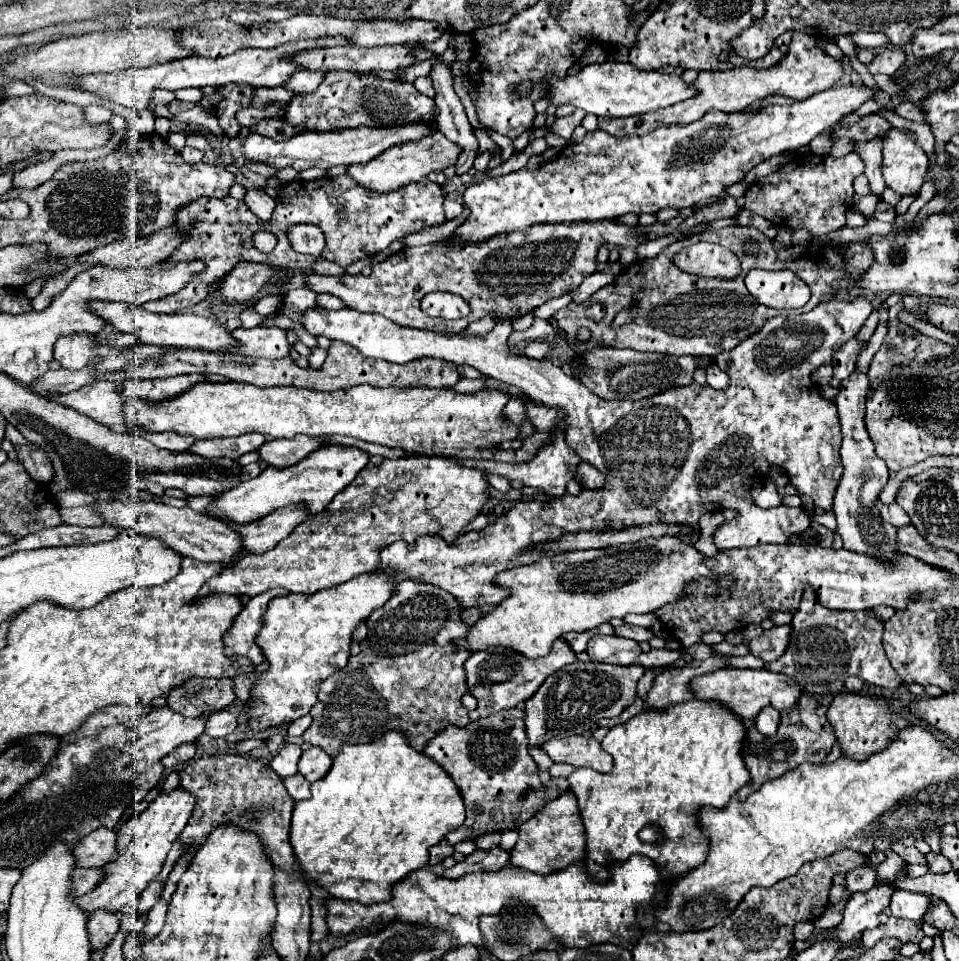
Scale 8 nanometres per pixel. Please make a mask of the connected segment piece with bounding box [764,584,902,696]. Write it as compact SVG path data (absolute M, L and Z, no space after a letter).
M806 585L798 612L794 614L790 642L778 662L764 664L766 670L792 676L802 694L838 694L846 678L856 676L866 684L894 690L902 684L896 670L888 664L882 650L884 624L870 612L832 612L814 598L812 586Z

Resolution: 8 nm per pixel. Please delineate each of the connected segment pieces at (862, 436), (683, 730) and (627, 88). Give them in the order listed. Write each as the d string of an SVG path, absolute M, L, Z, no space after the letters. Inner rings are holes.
M854 372L848 376L848 380L840 382L840 392L834 398L838 412L840 412L840 424L842 424L842 464L844 464L844 474L840 480L840 486L834 496L834 514L838 520L836 532L844 540L844 548L876 556L878 560L896 560L898 548L896 548L896 528L880 518L878 508L874 506L876 496L888 482L888 468L884 460L880 460L874 454L872 440L868 438L866 426L864 426L864 402L866 402L866 392L868 392L868 374Z
M690 700L668 710L642 712L610 728L602 740L602 748L614 758L610 772L574 770L568 776L586 828L588 876L608 882L610 864L624 862L630 854L644 854L658 864L660 882L654 900L636 916L642 930L652 930L658 924L654 912L666 904L668 886L706 860L708 836L700 830L700 808L724 808L748 784L750 776L740 756L742 738L744 724L728 708ZM648 824L660 826L664 834L660 842L640 840L638 832Z
M604 62L604 64L590 64L582 68L574 76L566 78L550 78L548 94L552 96L552 104L572 104L596 116L608 118L622 118L622 116L636 116L644 112L652 112L658 108L668 108L676 102L688 100L696 96L696 88L686 84L676 74L662 74L656 70L638 70L634 64L622 62Z

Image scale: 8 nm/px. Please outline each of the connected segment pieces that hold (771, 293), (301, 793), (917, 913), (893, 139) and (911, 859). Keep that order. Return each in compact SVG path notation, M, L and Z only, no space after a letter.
M750 270L746 288L768 308L802 308L810 300L810 288L790 270Z
M294 774L284 778L284 786L288 790L288 794L298 802L298 800L306 800L310 796L310 784L304 780L302 774Z
M894 890L890 898L890 912L896 918L910 918L910 920L924 920L924 914L930 910L930 898L924 894L914 894L906 890Z
M892 128L884 136L882 154L882 176L886 186L900 196L916 196L928 170L926 152L914 142L910 134Z
M896 842L896 844L892 844L892 850L896 854L900 854L906 860L906 864L926 864L926 856L920 854L914 846L904 846L904 844Z

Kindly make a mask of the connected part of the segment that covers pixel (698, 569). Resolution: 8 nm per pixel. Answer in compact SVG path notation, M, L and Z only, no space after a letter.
M670 536L648 538L616 548L542 556L534 564L498 572L496 584L508 588L510 596L502 600L494 610L482 614L480 620L470 626L468 636L460 640L458 646L468 648L470 652L480 652L488 646L502 646L528 658L540 658L546 656L552 642L566 632L586 632L612 618L624 618L626 614L646 614L658 610L664 604L678 602L682 596L682 588L698 576L712 576L712 572L704 566L704 554L700 554L694 546Z

